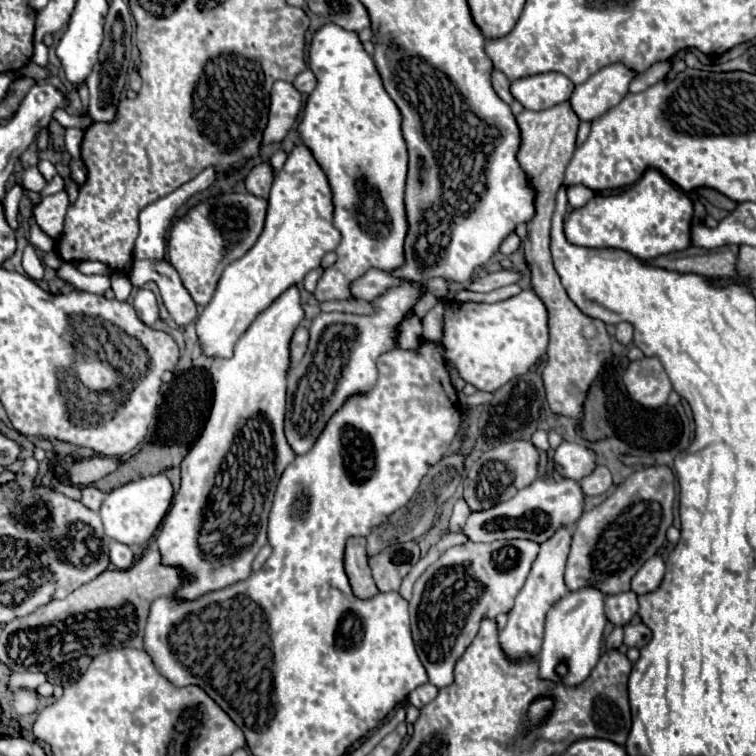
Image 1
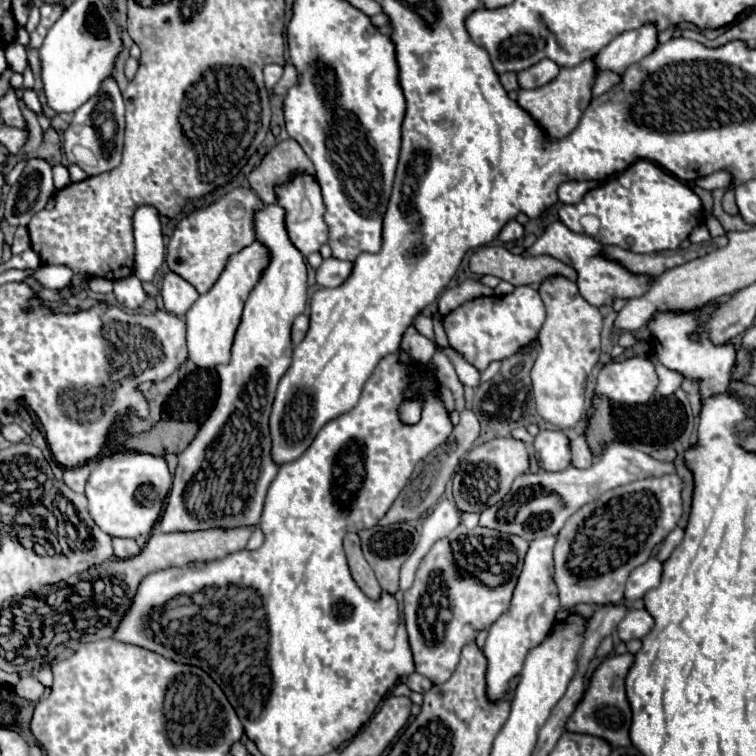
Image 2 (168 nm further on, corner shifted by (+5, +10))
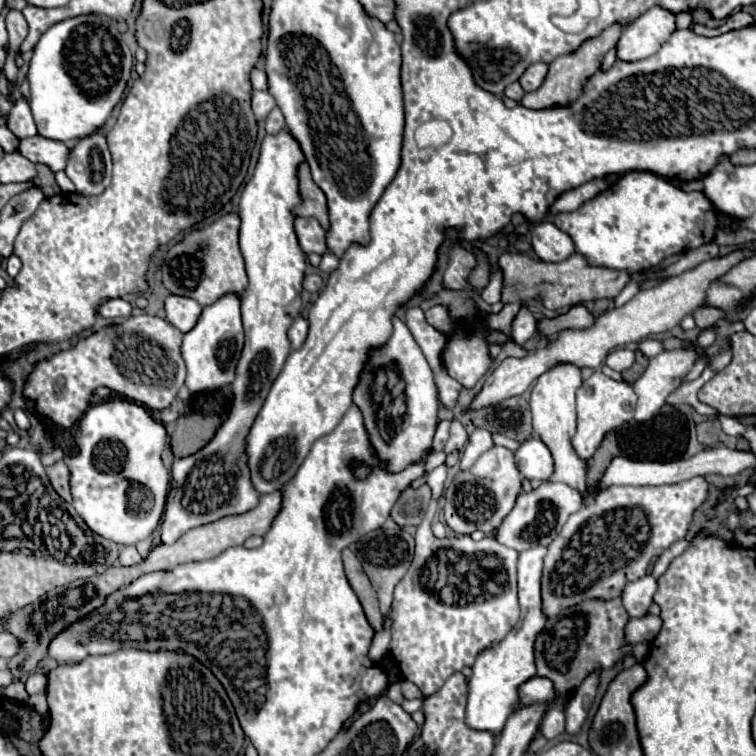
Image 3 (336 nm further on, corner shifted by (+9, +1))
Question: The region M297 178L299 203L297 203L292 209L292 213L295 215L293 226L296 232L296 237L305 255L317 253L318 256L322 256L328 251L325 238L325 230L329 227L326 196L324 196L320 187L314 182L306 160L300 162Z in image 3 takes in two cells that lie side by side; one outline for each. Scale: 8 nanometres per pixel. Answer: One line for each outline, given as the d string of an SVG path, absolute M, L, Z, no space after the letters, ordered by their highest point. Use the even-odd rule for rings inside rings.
M301 161L297 171L299 203L292 213L298 217L315 217L327 230L329 227L326 196L312 178L307 161Z
M295 216L293 226L305 255L317 253L318 256L322 256L327 253L325 229L315 217Z

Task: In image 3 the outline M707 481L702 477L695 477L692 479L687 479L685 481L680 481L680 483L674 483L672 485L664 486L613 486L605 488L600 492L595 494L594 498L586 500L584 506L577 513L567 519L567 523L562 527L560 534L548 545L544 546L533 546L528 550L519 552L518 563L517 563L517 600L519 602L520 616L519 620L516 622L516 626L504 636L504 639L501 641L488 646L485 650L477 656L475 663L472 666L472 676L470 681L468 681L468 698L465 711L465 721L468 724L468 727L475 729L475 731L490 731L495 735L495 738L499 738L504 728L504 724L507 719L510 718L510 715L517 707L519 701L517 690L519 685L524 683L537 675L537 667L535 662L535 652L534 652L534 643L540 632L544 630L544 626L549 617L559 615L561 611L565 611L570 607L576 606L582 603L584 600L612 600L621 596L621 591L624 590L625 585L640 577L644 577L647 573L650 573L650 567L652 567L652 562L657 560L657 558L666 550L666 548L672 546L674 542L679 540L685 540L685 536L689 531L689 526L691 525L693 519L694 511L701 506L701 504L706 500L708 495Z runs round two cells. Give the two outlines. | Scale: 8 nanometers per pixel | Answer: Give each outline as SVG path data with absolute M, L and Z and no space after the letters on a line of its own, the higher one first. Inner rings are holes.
M695 477L692 479L687 479L685 481L680 481L680 483L674 483L672 485L664 486L613 486L605 488L600 492L595 494L594 498L586 500L584 506L577 513L567 519L567 523L562 527L560 534L548 545L546 556L544 557L544 568L541 580L541 593L542 593L542 603L544 608L544 613L547 617L552 617L559 615L561 611L565 611L570 607L576 606L582 603L584 600L612 600L621 596L621 591L624 590L625 585L640 577L644 577L647 573L650 573L650 567L652 567L652 562L657 560L657 558L666 550L666 548L672 546L674 542L679 540L685 540L685 536L689 531L689 526L691 525L693 519L694 511L701 506L701 504L706 500L708 495L707 481L702 477Z
M533 546L519 552L517 563L517 600L520 616L516 626L501 641L488 646L477 656L468 681L465 721L475 731L490 731L499 738L504 724L517 707L519 685L537 675L534 643L549 617L544 613L541 580L547 548Z

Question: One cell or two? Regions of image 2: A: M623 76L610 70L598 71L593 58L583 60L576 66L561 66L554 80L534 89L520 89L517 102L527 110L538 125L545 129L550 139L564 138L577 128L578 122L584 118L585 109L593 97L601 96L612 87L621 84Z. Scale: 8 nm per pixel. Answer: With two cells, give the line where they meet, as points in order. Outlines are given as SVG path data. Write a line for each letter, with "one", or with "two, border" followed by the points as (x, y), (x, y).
A: two, border (599, 71), (591, 87), (593, 96)

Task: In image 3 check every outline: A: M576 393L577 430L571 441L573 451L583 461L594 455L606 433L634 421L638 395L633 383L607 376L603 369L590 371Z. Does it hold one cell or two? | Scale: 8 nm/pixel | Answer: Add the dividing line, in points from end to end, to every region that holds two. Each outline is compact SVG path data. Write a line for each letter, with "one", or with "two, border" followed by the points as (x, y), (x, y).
A: one

